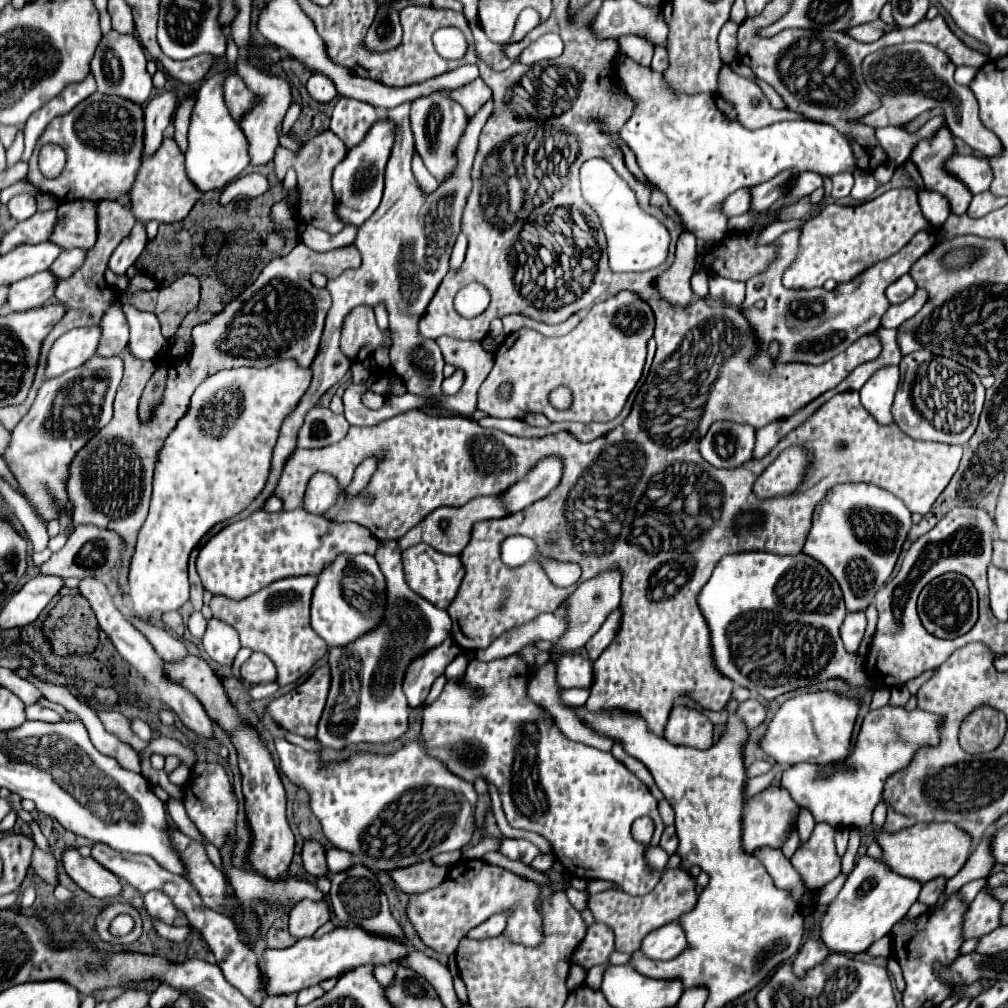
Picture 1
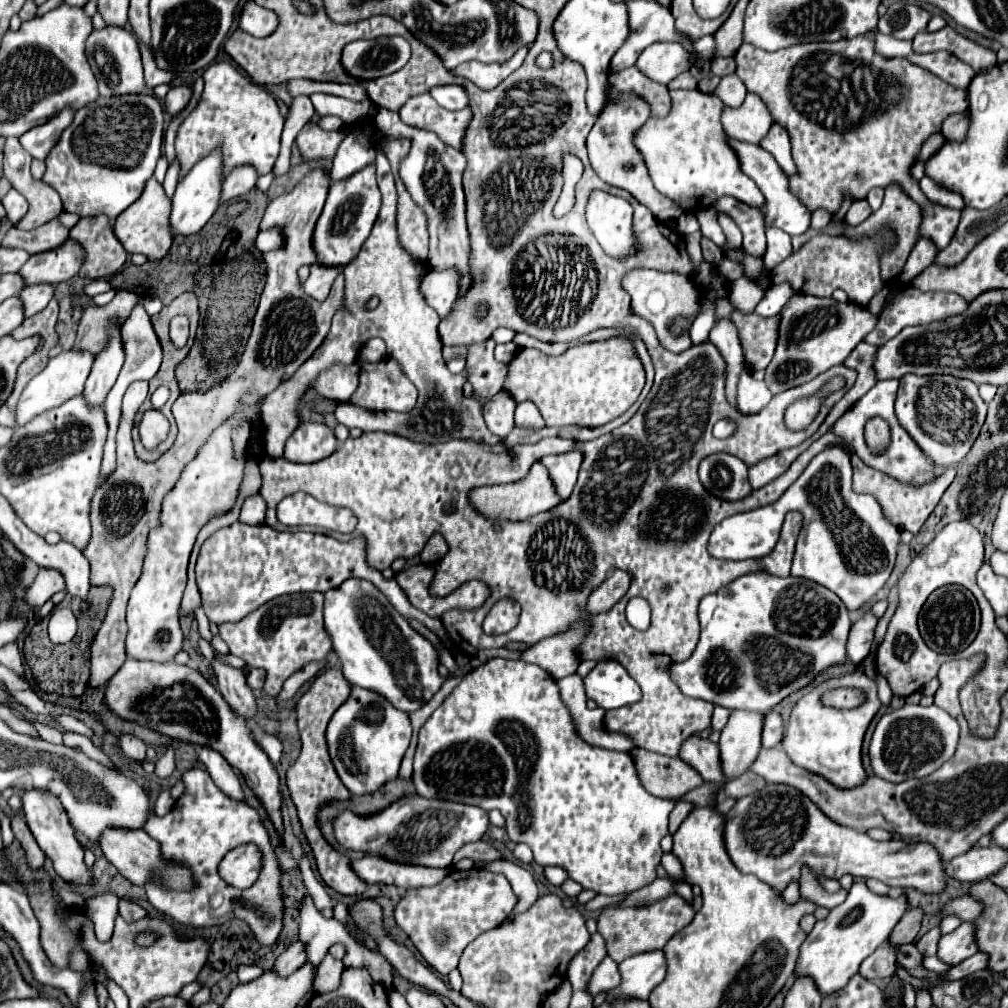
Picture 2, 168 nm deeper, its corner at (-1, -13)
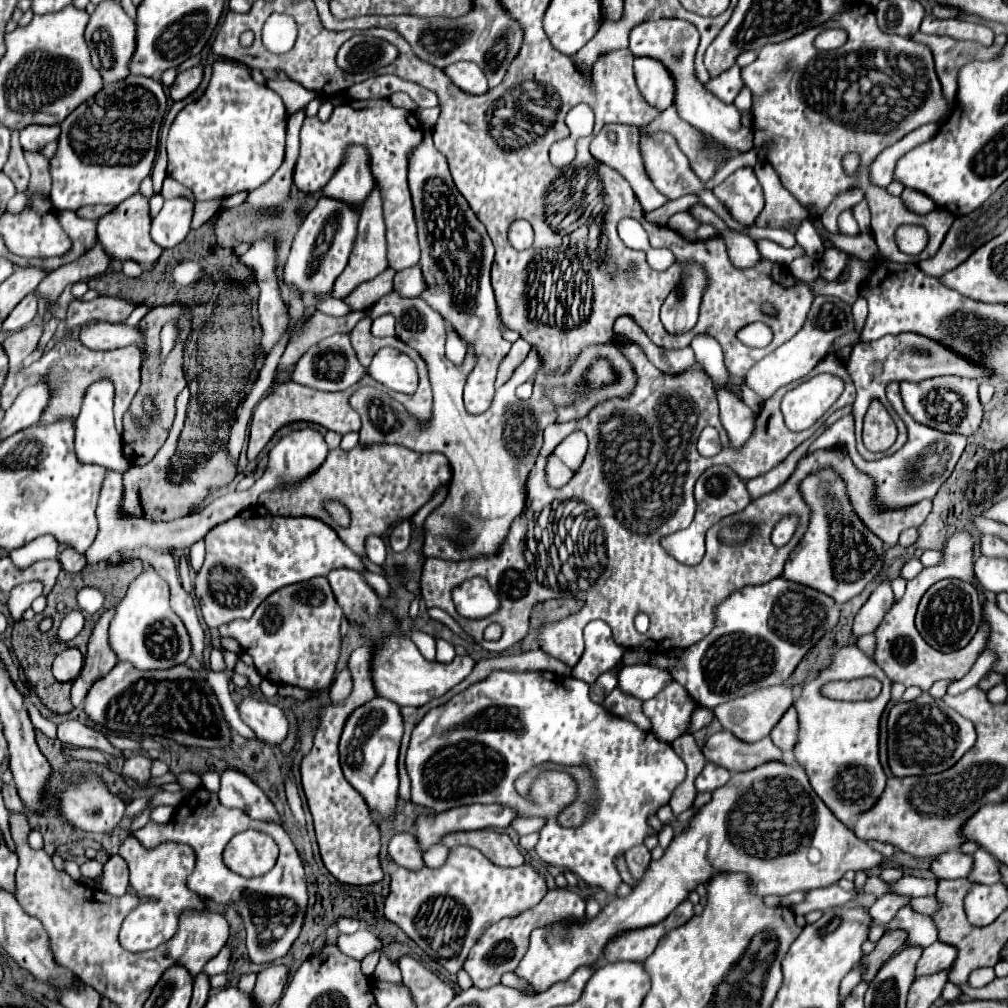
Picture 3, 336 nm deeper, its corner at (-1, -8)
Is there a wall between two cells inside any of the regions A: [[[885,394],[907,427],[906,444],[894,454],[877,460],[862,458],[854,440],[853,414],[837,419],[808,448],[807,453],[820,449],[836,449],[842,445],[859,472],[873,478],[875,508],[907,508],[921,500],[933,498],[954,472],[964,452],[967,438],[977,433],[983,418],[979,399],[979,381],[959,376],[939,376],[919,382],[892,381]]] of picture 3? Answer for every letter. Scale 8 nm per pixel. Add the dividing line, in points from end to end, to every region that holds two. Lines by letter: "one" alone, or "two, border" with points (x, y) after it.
A: two, border (899, 382), (902, 404), (915, 420), (941, 432), (961, 433), (967, 437)

